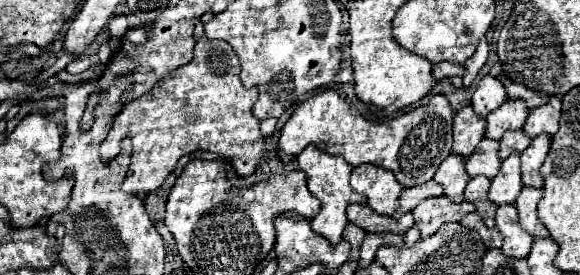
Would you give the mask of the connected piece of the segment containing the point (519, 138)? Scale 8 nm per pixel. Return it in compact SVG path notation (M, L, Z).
M505 131L501 137L501 147L499 147L499 157L505 159L511 155L511 151L523 151L531 143L531 137L525 135L523 131Z

